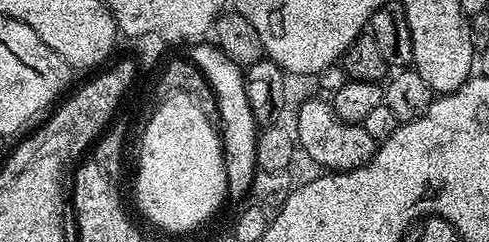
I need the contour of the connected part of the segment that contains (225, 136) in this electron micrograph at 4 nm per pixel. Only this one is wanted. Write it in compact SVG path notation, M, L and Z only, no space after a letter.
M196 42L190 50L192 50L189 53L190 62L196 64L206 77L219 105L221 119L219 129L222 136L222 150L225 152L224 172L227 175L228 187L226 194L230 200L239 199L245 195L247 197L251 193L252 181L258 171L255 145L259 122L257 123L257 115L248 104L244 70L212 42Z

